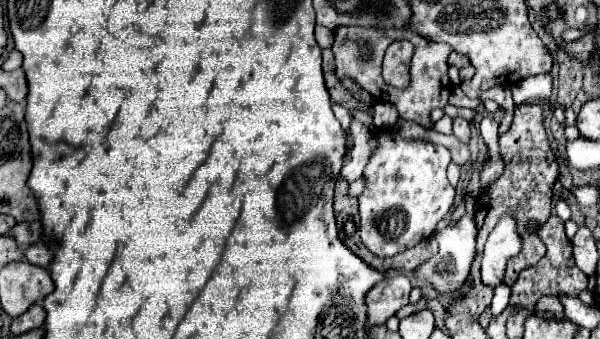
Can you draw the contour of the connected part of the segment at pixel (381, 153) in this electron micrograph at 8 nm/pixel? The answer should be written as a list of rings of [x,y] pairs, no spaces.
[[[384,129],[376,133],[380,149],[372,155],[370,163],[364,169],[366,189],[358,197],[360,207],[360,239],[362,243],[378,257],[394,257],[406,249],[412,249],[420,241],[434,235],[438,221],[442,221],[452,203],[454,203],[454,189],[446,179],[446,167],[450,165],[450,151],[442,145],[432,143],[410,143],[402,139],[392,129]]]

